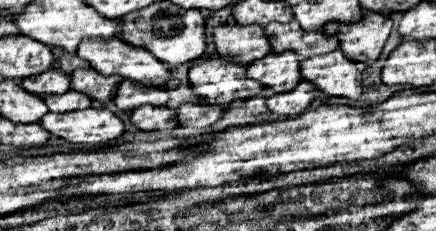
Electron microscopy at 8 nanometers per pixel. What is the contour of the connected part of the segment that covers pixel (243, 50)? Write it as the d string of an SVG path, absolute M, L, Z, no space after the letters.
M257 24L217 26L213 30L213 44L221 58L243 66L249 66L271 52L269 40Z

